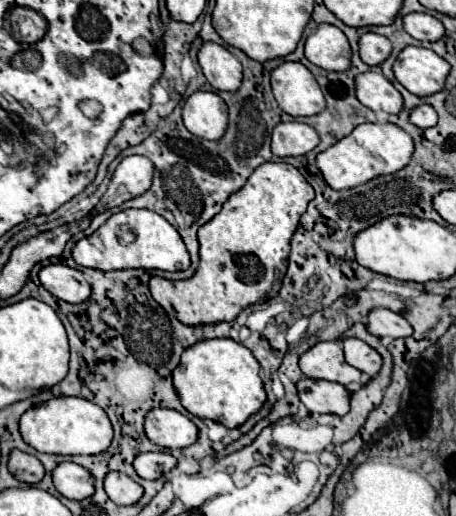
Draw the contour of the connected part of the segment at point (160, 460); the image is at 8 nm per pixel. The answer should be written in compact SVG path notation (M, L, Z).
M149 451L149 453L137 455L137 459L133 461L133 467L135 467L137 475L143 479L159 479L163 473L171 471L175 467L175 463L177 463L177 459L169 453Z

